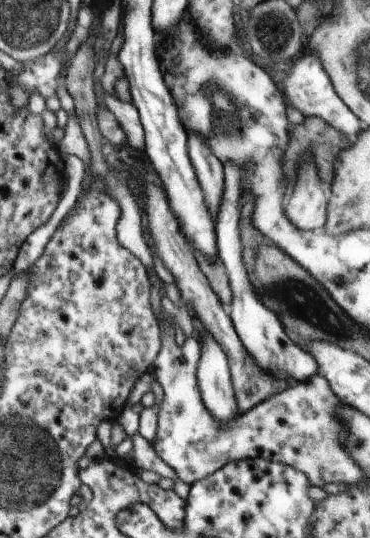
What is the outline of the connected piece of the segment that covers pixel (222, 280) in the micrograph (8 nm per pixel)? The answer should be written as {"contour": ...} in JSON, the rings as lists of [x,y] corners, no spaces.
{"contour":[[[189,244],[189,246],[192,248],[194,257],[198,262],[199,268],[201,269],[201,272],[203,272],[203,274],[205,274],[205,276],[207,277],[211,288],[215,291],[215,294],[220,298],[220,301],[222,302],[223,306],[225,306],[225,308],[229,310],[229,306],[232,303],[232,298],[234,294],[228,279],[226,268],[224,267],[222,260],[219,259],[218,256],[213,258],[207,258],[203,253],[200,253],[195,247],[191,246],[191,244]]]}

